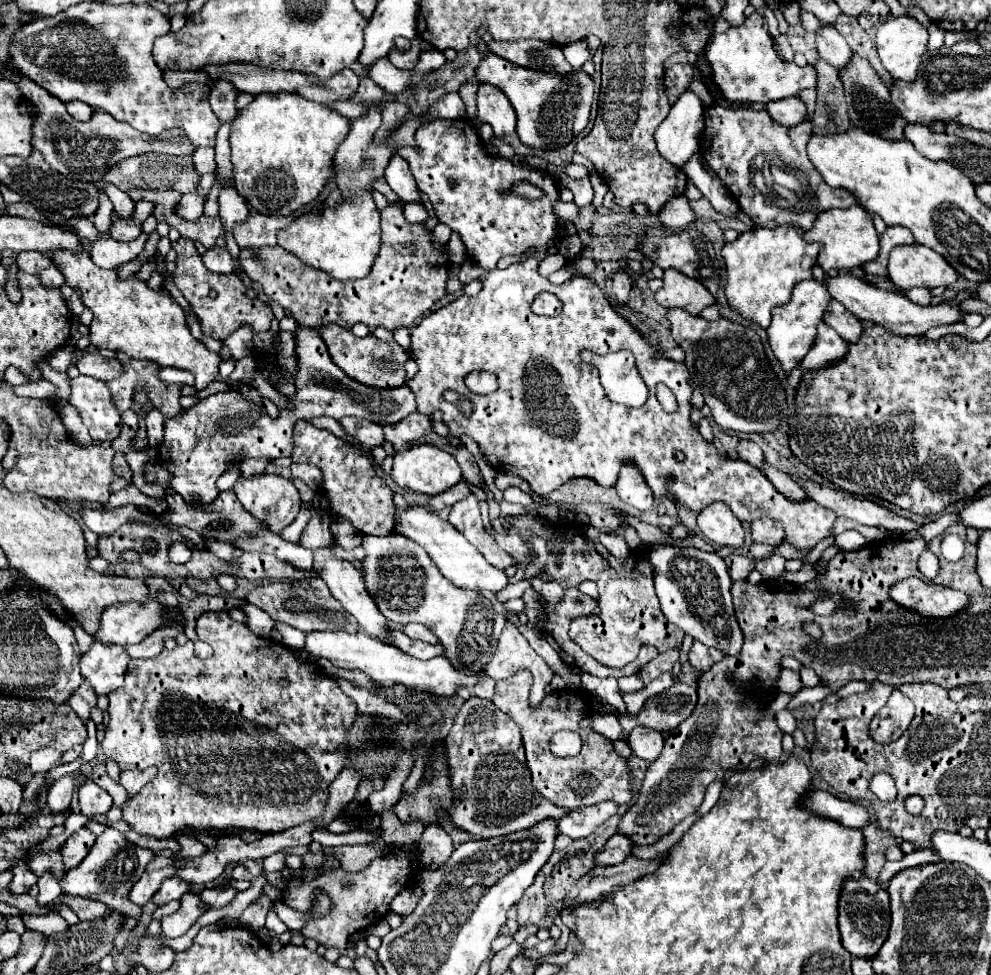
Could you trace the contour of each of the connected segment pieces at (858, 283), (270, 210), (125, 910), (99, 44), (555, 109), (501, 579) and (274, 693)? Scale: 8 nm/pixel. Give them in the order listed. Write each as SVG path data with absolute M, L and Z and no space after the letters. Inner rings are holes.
M840 272L838 276L826 276L824 278L824 286L826 286L828 294L834 300L838 300L840 304L844 304L844 308L848 312L852 312L858 320L884 326L888 332L900 334L900 336L922 336L932 326L956 324L956 322L962 322L964 320L964 312L962 312L960 304L940 302L940 304L918 306L918 304L910 302L906 296L902 296L898 292L878 290L878 288L870 286L868 282L864 282L862 278L850 274L850 272Z
M276 92L256 96L232 122L230 146L232 146L232 164L234 164L234 188L258 214L266 216L290 216L310 202L314 202L326 182L334 174L334 154L336 148L348 136L350 120L332 110L326 104L318 104L302 98L300 94Z
M108 828L104 834L98 836L98 840L92 846L90 854L86 856L86 860L82 860L76 868L70 868L66 872L66 876L60 880L62 894L98 900L98 902L110 906L112 910L118 910L126 916L140 920L142 908L128 900L128 892L138 882L138 878L144 874L144 868L152 860L152 854L154 854L152 850L146 850L146 848L126 842L124 834L118 832L116 828Z
M84 2L84 4L76 4L76 6L60 12L54 18L36 18L32 22L24 24L16 32L16 36L10 44L8 62L4 64L4 70L10 70L10 72L16 70L24 78L36 82L38 86L44 86L52 96L60 98L62 102L82 100L92 108L104 108L116 120L128 122L130 126L134 126L140 132L156 136L168 128L178 126L188 134L188 138L192 140L192 144L196 148L200 148L200 146L214 148L220 120L216 118L216 114L212 112L212 108L208 104L206 84L192 82L192 84L186 84L184 88L172 90L162 80L162 70L156 66L156 62L152 58L152 42L158 36L168 34L168 32L170 32L170 20L148 4L106 6L106 4L98 4L98 2Z
M486 54L482 62L476 66L476 78L478 82L486 82L500 88L508 96L518 116L516 134L520 142L528 148L558 150L570 144L576 136L580 136L588 124L594 84L592 78L582 70L576 70L574 74L566 74L566 76L534 72L516 66L500 56Z
M410 506L408 510L396 510L394 520L396 520L394 530L398 534L418 542L428 552L428 556L438 566L438 570L454 586L464 588L464 590L474 590L474 592L482 592L482 590L500 592L502 588L508 586L510 580L504 570L498 570L490 562L486 562L484 556L480 552L476 552L476 548L450 522L438 518L434 512L428 512L426 506Z
M210 612L210 614L202 614L198 618L196 624L196 632L198 638L202 642L208 642L214 648L214 654L210 658L210 662L202 662L196 658L194 654L194 646L192 642L178 646L176 650L162 650L158 656L150 658L150 660L142 660L142 664L128 664L128 672L126 672L126 680L122 684L122 688L118 688L116 692L110 692L110 704L108 704L108 728L106 728L106 736L102 740L102 748L104 754L118 760L120 770L144 770L148 766L156 766L158 774L154 780L150 780L136 796L128 798L124 808L122 808L122 820L128 822L132 826L134 832L144 834L144 836L152 836L152 838L170 838L174 834L180 834L186 830L190 832L214 832L214 834L224 834L230 828L236 830L258 830L262 834L276 834L276 832L284 832L292 826L298 826L310 818L316 818L322 814L324 806L326 806L326 798L328 798L328 786L332 784L332 780L338 776L336 768L342 768L342 764L346 764L346 750L342 746L344 740L344 732L354 724L354 718L358 714L356 704L352 698L348 698L332 678L326 678L320 668L304 660L298 660L290 654L290 650L286 646L282 646L280 642L274 640L264 640L264 638L256 638L256 634L252 634L248 630L246 624L238 624L234 622L228 612ZM162 662L168 664L170 662L170 670L162 668ZM286 678L290 684L286 688L282 688L278 682Z

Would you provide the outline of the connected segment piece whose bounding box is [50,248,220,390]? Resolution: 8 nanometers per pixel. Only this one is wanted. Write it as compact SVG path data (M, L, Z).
M88 248L84 252L52 252L52 262L64 274L66 284L80 292L84 306L94 314L90 324L90 346L122 350L132 358L154 360L162 366L174 366L188 370L196 376L196 388L206 388L208 382L218 374L220 356L210 352L202 342L198 342L186 324L184 310L178 302L166 292L154 292L148 288L148 282L130 274L126 280L118 276L118 270L98 268Z

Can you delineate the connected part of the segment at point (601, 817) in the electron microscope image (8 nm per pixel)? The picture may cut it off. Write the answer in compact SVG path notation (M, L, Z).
M600 802L588 808L574 808L568 816L560 820L560 832L568 834L570 838L586 838L590 836L600 824L604 824L610 816L614 816L618 810L612 802Z

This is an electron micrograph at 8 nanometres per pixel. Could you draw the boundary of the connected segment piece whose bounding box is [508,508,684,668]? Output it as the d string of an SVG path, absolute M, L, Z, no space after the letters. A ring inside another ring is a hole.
M526 508L524 514L510 516L508 534L522 536L524 544L530 550L532 558L538 558L530 536L540 536L546 540L548 560L544 566L544 572L548 572L550 580L562 584L562 586L578 586L584 578L594 580L598 584L600 592L600 614L598 616L582 616L574 618L570 624L570 638L594 660L608 668L622 668L632 662L644 644L656 646L660 652L680 648L684 640L684 632L676 628L674 624L668 624L664 620L664 614L660 610L660 604L656 600L654 584L652 584L652 564L648 564L648 552L650 548L638 546L630 550L630 556L620 560L604 548L600 540L592 540L584 534L580 524L560 524L556 526L558 532L558 544L556 544L556 532L548 532L548 528L554 528L554 524L548 518L542 518L536 508Z

